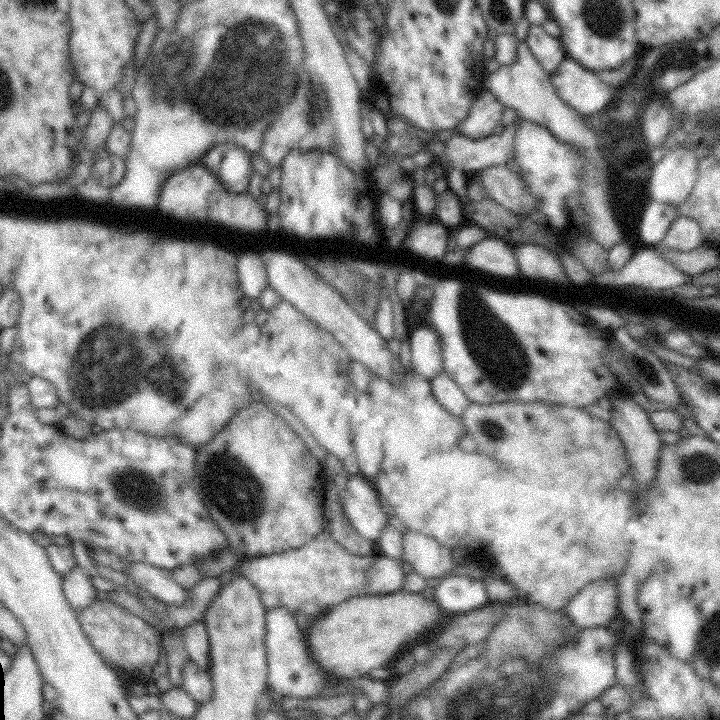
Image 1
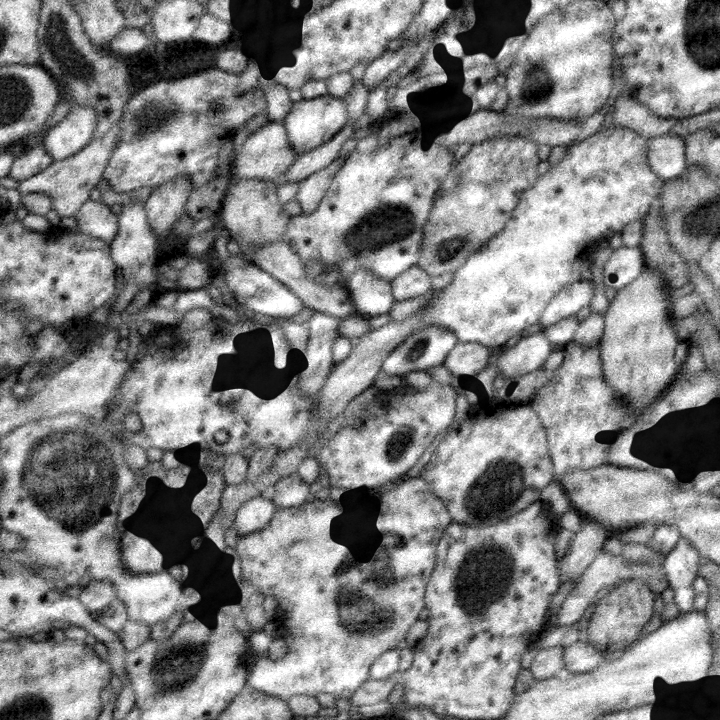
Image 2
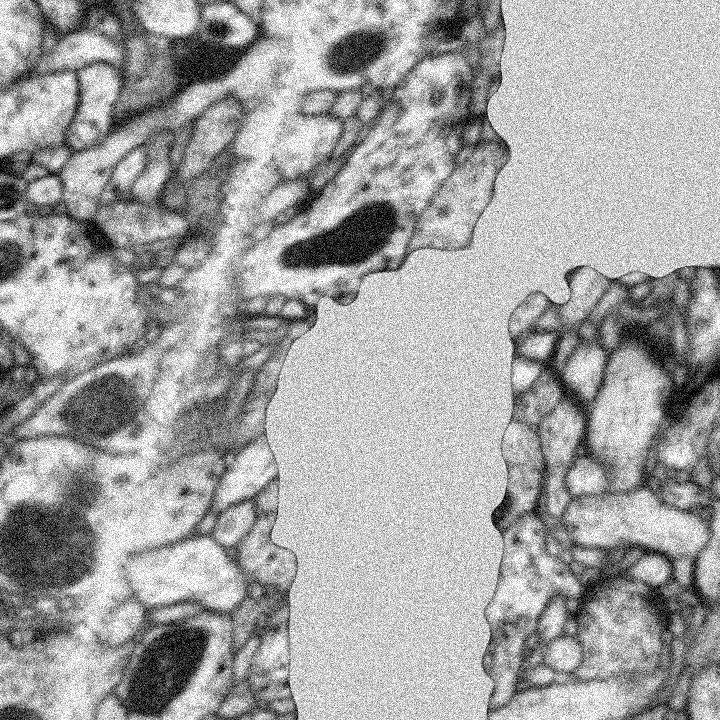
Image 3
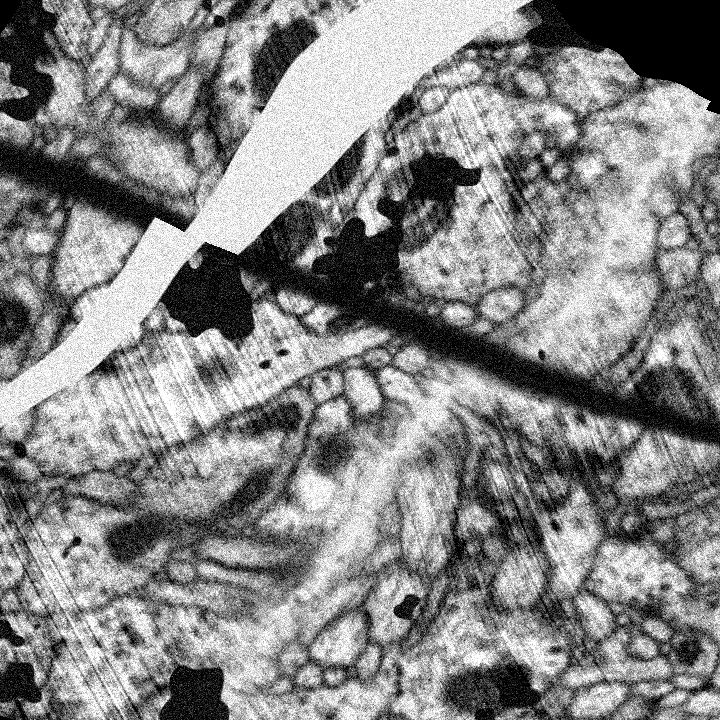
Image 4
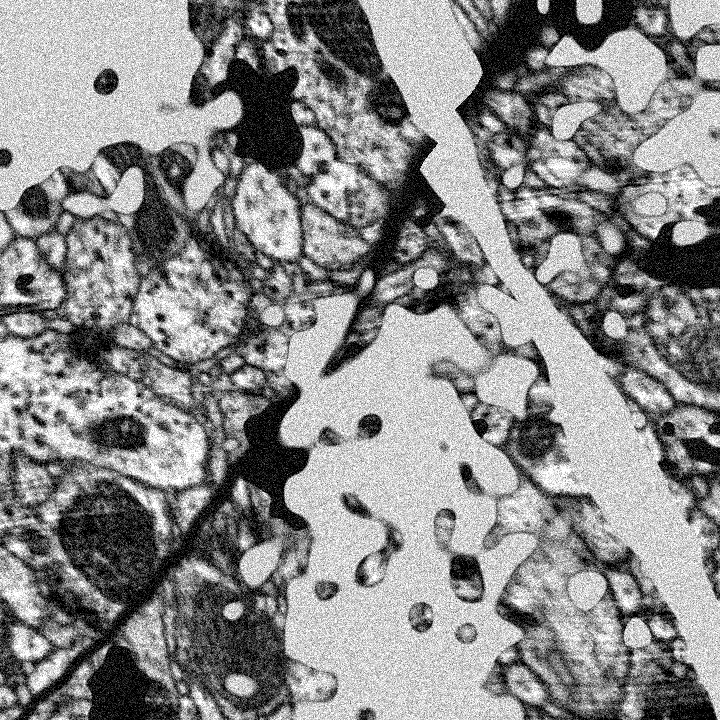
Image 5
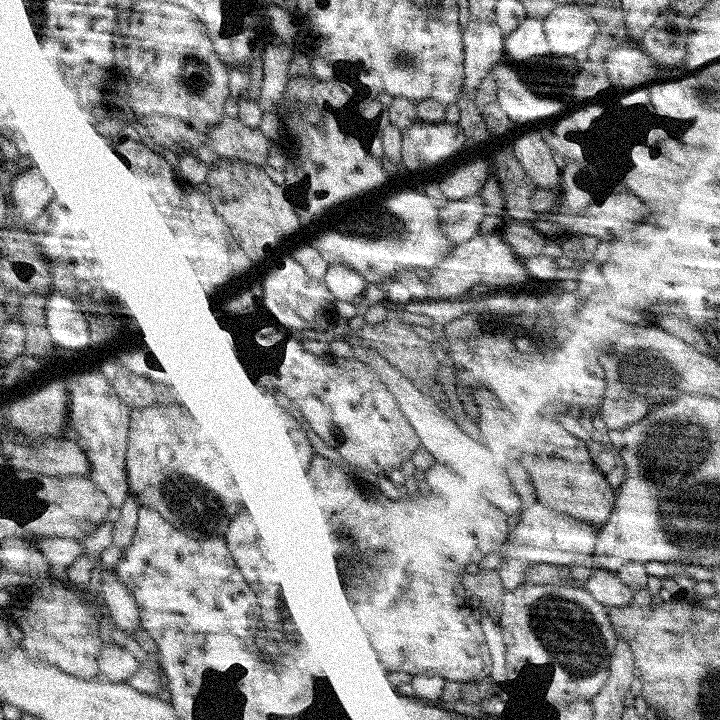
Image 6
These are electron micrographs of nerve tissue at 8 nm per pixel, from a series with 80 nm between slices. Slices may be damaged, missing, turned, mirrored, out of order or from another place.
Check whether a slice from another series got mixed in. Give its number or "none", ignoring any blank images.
5

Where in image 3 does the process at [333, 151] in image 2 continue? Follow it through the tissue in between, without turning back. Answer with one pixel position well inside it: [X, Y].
[288, 193]

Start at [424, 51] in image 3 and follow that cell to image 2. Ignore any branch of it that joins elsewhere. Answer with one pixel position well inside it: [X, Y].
[355, 29]

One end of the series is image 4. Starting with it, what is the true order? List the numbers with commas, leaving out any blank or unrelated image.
4, 2, 1, 6, 3

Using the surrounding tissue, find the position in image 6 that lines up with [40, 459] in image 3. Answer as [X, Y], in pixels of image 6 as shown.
[710, 424]

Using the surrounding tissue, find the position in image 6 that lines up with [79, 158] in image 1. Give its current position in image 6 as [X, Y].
[648, 609]

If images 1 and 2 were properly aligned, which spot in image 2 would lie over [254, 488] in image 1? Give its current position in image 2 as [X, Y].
[492, 473]

